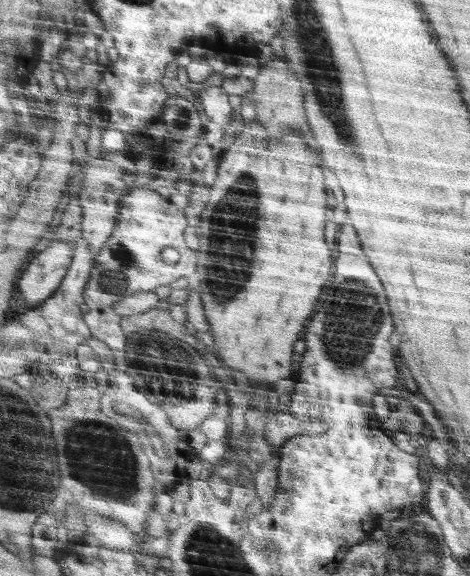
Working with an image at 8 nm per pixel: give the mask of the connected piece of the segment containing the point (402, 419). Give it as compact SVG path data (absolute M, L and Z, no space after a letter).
M401 399L396 409L391 412L391 416L385 418L382 423L386 434L389 431L393 433L396 431L404 432L411 435L415 441L420 436L427 437L423 416L411 406L408 400Z

